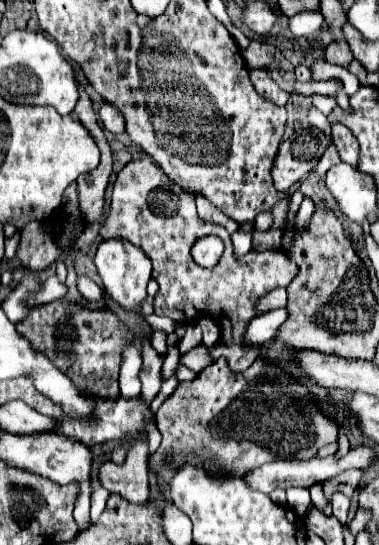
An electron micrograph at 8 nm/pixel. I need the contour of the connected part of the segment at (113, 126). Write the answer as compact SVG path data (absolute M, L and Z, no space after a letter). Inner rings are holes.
M108 103L102 105L102 109L100 109L100 119L102 119L102 123L104 123L104 129L108 129L110 133L122 133L122 131L124 131L124 119L122 119L120 113L118 113L114 107L110 107Z

